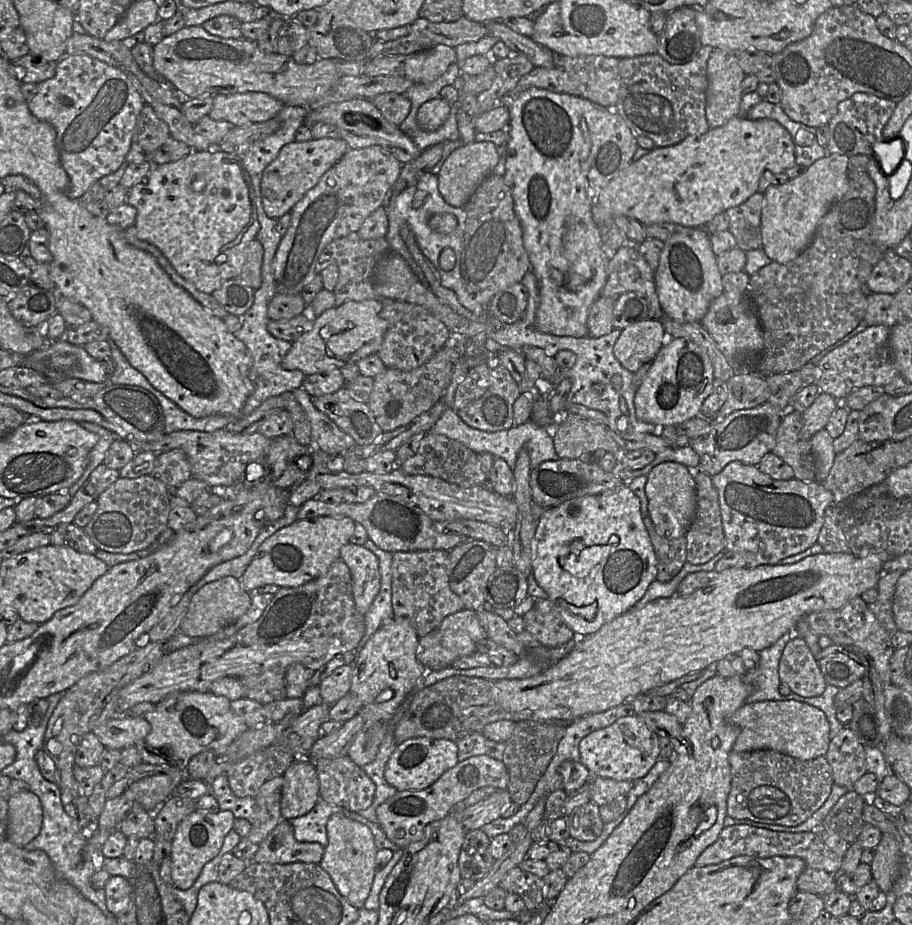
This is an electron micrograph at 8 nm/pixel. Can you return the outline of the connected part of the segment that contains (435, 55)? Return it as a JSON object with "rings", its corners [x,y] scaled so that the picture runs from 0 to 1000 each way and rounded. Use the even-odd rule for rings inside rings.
{"rings":[[[479,49],[469,54],[445,61],[443,82],[453,91],[466,91],[478,86],[500,67],[497,51]]]}

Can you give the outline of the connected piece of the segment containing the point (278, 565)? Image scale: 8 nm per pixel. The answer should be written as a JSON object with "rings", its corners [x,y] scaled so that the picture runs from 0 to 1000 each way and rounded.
{"rings":[[[350,558],[327,561],[294,581],[263,626],[266,636],[275,641],[282,636],[302,631],[306,635],[326,635],[359,619],[374,592],[383,587],[390,564],[384,559]]]}

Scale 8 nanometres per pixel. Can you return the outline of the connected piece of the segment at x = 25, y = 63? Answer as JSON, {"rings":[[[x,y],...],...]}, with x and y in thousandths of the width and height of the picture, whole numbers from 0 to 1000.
{"rings":[[[33,56],[23,63],[12,66],[10,80],[22,90],[44,90],[59,83],[63,66],[50,66]]]}

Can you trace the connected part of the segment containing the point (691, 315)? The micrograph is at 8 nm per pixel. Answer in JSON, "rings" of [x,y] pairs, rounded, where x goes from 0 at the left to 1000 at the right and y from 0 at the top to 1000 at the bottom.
{"rings":[[[773,246],[750,248],[729,261],[718,293],[718,307],[730,342],[746,349],[770,346],[780,326],[794,315],[786,277]]]}

